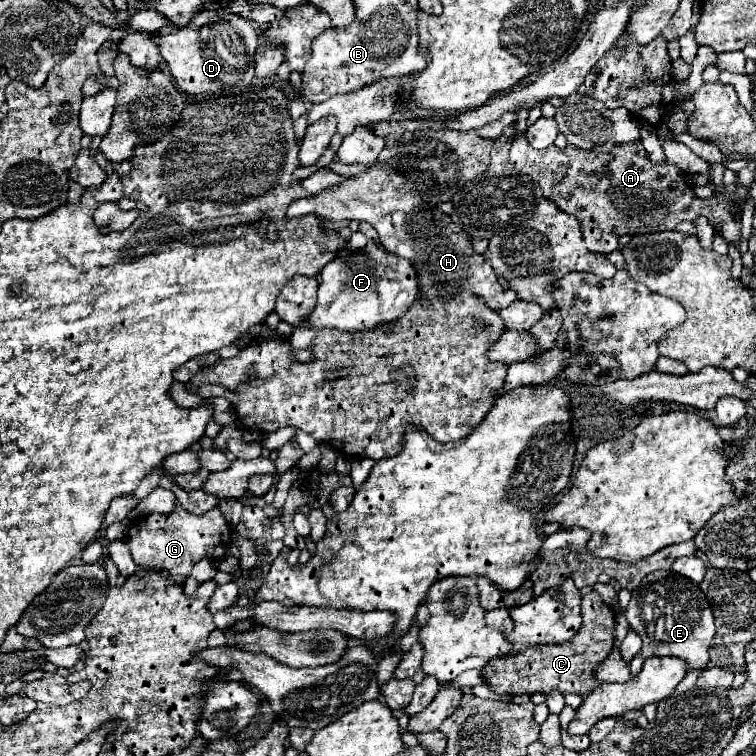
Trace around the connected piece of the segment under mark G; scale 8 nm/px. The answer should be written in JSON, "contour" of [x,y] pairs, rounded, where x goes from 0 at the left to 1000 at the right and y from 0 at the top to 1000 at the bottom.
{"contour":[[[280,672],[265,683],[246,675],[228,675],[222,680],[198,680],[175,693],[167,706],[167,720],[183,749],[204,749],[228,762],[249,762],[254,749],[267,738],[288,741],[307,720],[307,701],[291,672]]]}

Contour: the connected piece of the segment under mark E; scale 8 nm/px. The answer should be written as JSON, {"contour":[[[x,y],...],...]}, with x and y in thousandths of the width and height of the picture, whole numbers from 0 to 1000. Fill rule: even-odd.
{"contour":[[[868,754],[852,765],[857,770],[836,783],[836,794],[828,804],[833,831],[849,844],[849,860],[833,876],[836,894],[847,889],[849,876],[860,868],[892,868],[910,876],[910,886],[931,886],[937,881],[939,847],[947,833],[942,804],[926,775],[889,754]]]}

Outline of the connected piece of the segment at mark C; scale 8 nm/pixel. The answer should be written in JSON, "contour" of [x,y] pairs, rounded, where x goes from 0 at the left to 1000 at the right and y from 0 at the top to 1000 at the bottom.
{"contour":[[[778,783],[770,791],[770,828],[762,841],[746,852],[725,852],[725,854],[701,854],[690,865],[667,868],[646,876],[640,881],[638,894],[646,907],[659,918],[767,918],[775,921],[796,902],[788,897],[788,884],[804,870],[812,857],[812,820],[815,807],[804,802],[788,783]]]}

